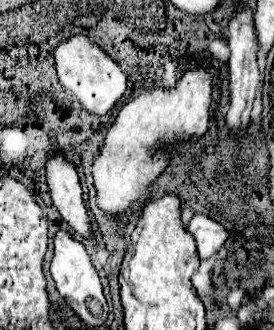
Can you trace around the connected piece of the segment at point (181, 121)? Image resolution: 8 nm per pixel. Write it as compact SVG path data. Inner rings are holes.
M204 68L188 70L172 90L142 92L122 106L114 124L108 128L104 146L94 162L94 186L98 190L98 206L110 214L122 214L132 200L138 200L146 186L166 168L168 158L160 152L164 142L190 140L208 130L212 78Z

